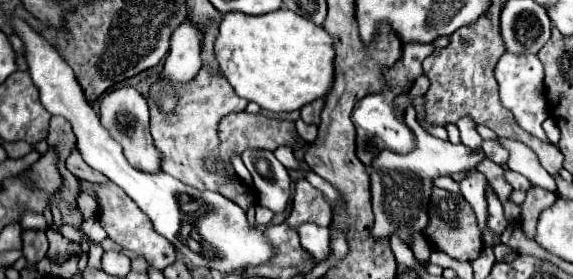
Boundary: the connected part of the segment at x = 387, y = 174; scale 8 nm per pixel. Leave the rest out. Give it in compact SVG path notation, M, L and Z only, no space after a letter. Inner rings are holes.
M413 106L405 112L405 122L409 130L415 134L415 142L417 142L415 150L409 154L383 150L377 154L377 158L369 166L371 202L373 202L373 214L375 214L371 236L375 240L381 240L381 238L391 238L395 234L407 246L411 246L413 234L423 232L429 224L427 204L433 190L433 180L439 176L451 176L455 172L471 170L485 158L485 154L481 150L473 150L463 144L451 144L449 140L439 140L431 136L419 126Z

